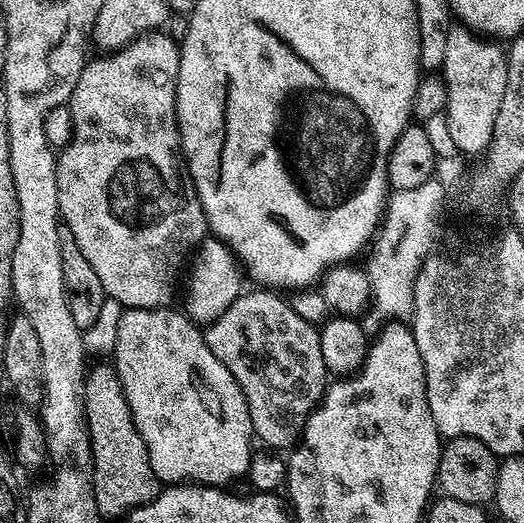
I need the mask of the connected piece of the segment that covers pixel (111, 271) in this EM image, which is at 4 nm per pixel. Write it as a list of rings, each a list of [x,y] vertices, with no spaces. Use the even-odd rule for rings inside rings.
[[[165,30],[148,31],[144,35],[131,40],[125,46],[102,53],[99,59],[91,58],[83,67],[76,81],[76,89],[70,94],[69,109],[73,135],[69,143],[56,155],[56,189],[58,190],[58,214],[61,222],[76,237],[76,245],[84,257],[88,257],[88,265],[96,269],[100,277],[100,285],[104,285],[107,296],[121,303],[123,308],[131,307],[164,307],[174,295],[174,278],[178,270],[187,262],[188,256],[207,238],[208,228],[206,214],[200,205],[200,197],[194,188],[194,180],[184,166],[182,138],[178,132],[178,114],[176,113],[176,85],[180,69],[180,43],[168,35]]]

